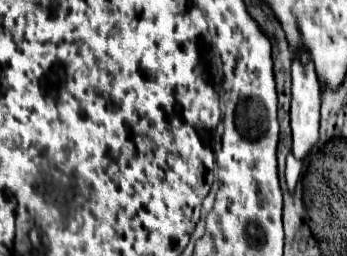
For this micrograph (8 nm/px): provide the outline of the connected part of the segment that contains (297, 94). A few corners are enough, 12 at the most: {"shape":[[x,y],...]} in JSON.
{"shape":[[292,60],[292,152],[318,142],[320,82],[314,62]]}

